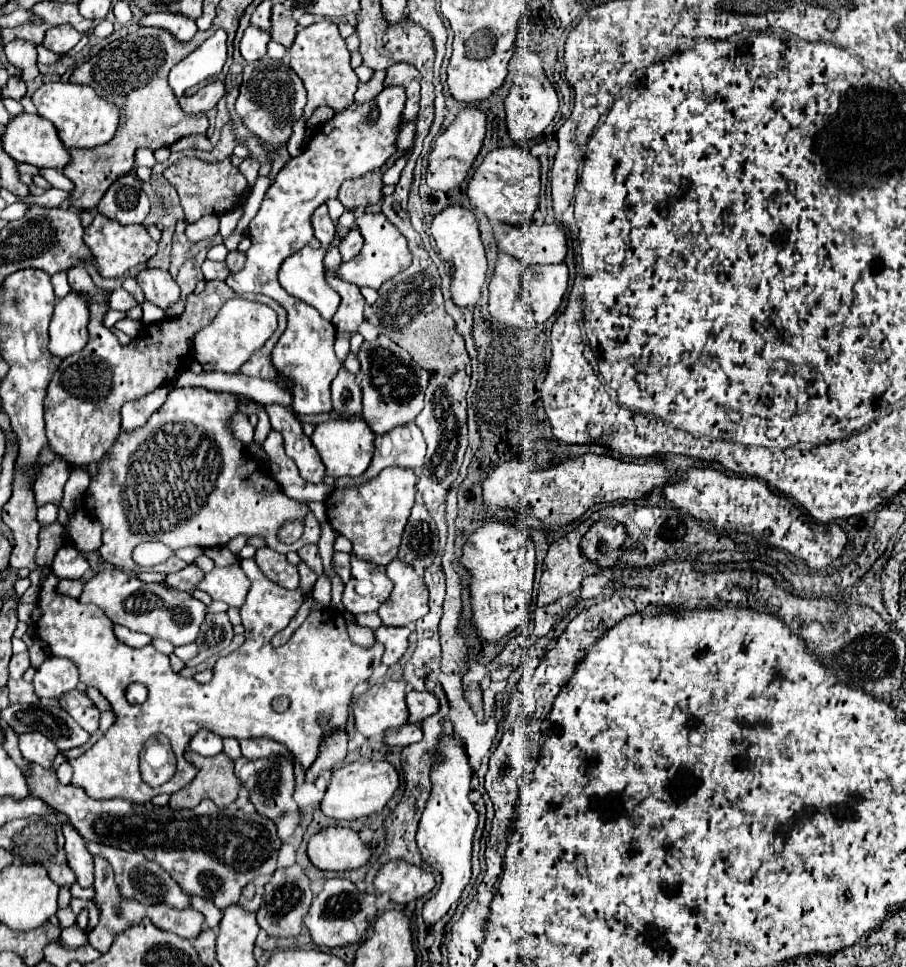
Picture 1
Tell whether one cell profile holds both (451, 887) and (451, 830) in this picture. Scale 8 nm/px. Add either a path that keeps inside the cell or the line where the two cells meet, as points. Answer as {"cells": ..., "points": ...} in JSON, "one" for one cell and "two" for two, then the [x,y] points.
{"cells":"one","points":[[454,859]]}

